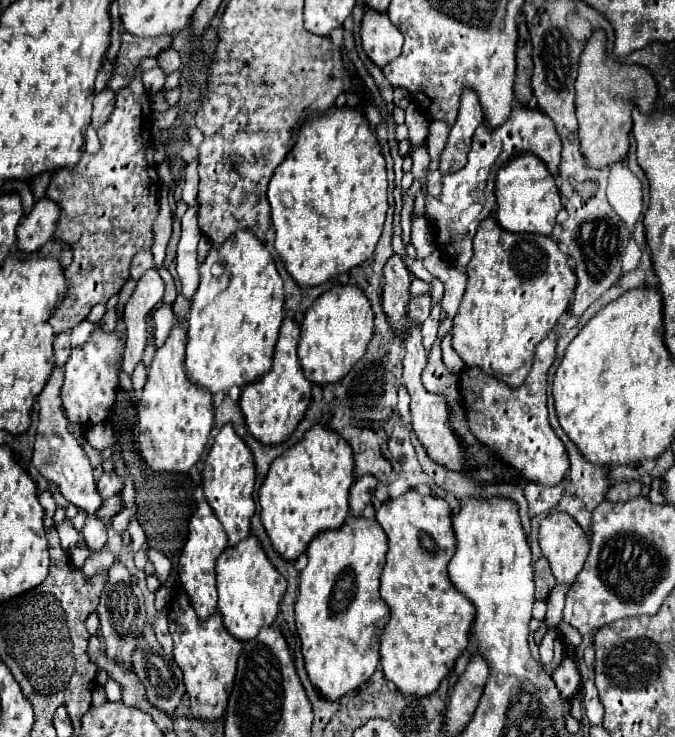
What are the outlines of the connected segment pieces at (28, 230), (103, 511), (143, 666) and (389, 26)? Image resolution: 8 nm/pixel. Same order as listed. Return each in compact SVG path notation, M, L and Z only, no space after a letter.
M49 197L39 199L33 211L17 227L17 249L23 253L33 253L39 251L47 241L51 241L59 213L61 207L55 201L51 201Z
M113 495L113 497L109 497L109 499L101 505L101 509L99 509L93 517L101 519L101 521L109 521L109 519L111 519L113 515L117 515L121 509L123 509L123 501L121 501L121 497Z
M149 623L143 629L141 641L137 641L137 653L133 655L133 671L139 677L139 681L145 685L147 699L153 707L161 709L167 715L175 715L181 697L185 695L185 683L183 683L183 671L177 667L177 663L161 651L159 641L153 635L153 629L149 629Z
M367 9L361 23L361 43L371 61L383 67L393 61L397 53L401 53L403 37L401 31L397 31L395 25L389 21L387 13L373 13L373 9Z

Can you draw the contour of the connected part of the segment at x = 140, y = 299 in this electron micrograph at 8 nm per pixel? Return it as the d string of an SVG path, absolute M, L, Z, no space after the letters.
M149 269L139 281L137 289L125 305L125 325L127 325L127 339L123 351L123 371L127 375L133 373L135 365L141 361L141 353L147 341L145 319L163 297L163 281L155 269Z

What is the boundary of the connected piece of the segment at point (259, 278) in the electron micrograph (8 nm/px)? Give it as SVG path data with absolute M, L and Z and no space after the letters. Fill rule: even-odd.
M241 229L233 233L223 245L211 247L205 263L199 267L201 283L191 299L189 329L187 329L187 359L185 371L191 381L211 393L227 393L231 385L247 385L259 379L271 367L273 349L277 343L279 327L283 321L283 281L277 273L275 259L263 241L257 241L255 233Z

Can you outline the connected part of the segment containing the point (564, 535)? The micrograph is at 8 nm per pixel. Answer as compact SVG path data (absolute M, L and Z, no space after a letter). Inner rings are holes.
M553 511L539 527L539 545L557 581L573 583L589 555L589 539L569 513Z

